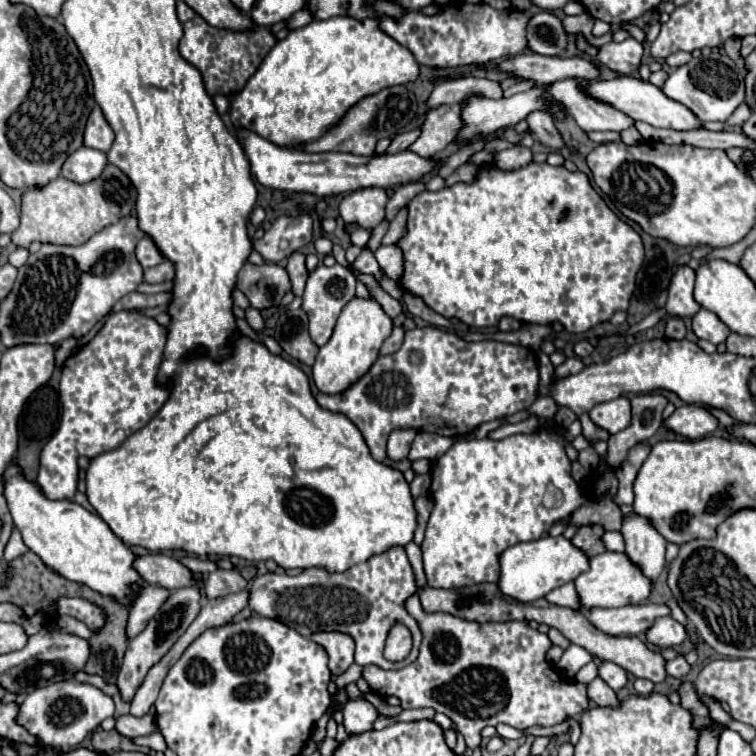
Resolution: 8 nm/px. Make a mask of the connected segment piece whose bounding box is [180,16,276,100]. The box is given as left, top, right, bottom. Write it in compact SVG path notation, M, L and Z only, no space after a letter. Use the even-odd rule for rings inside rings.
M194 16L192 20L184 22L184 36L180 40L180 54L184 60L188 60L192 66L196 66L204 78L206 92L210 96L224 96L232 100L240 88L248 82L248 78L256 72L260 60L272 50L276 44L276 36L266 26L254 26L250 30L224 30L210 26L204 18ZM210 42L216 42L218 48L210 50Z

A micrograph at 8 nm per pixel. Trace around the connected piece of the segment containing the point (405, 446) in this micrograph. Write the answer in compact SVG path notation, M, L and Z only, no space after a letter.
M396 430L392 432L392 436L388 438L388 458L392 462L400 462L408 456L408 450L410 450L410 444L414 440L416 432L412 430Z

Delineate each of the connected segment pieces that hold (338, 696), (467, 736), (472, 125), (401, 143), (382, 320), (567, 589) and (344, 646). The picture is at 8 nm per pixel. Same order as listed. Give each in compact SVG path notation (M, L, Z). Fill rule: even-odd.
M340 688L332 698L334 698L334 704L328 708L328 716L330 716L330 718L332 718L338 710L342 710L342 708L346 706L346 702L350 700L350 698L348 698L348 694L346 694L346 688Z
M416 596L408 600L408 612L418 620L424 640L416 662L404 666L402 670L382 670L378 666L364 666L362 678L380 696L398 696L404 710L410 708L434 708L446 714L460 730L468 748L476 748L482 740L480 732L486 726L496 726L500 722L526 730L532 726L554 726L566 718L580 714L588 708L588 696L584 684L570 684L546 662L546 652L552 646L546 634L532 630L526 622L502 622L502 624L478 624L458 616L437 612L425 612L420 608Z
M538 88L500 100L490 100L482 96L472 98L462 112L464 128L458 132L458 138L474 140L476 136L492 136L498 130L504 130L524 120L532 110L550 110L540 100Z
M420 126L412 128L412 130L408 130L408 132L398 134L398 136L392 140L392 144L390 144L388 152L390 152L390 154L394 154L394 152L408 150L408 148L410 148L410 146L412 146L412 144L418 140L418 136L420 136Z
M354 298L352 302L348 302L336 322L332 338L320 348L316 362L312 366L312 372L314 372L312 378L314 378L316 388L324 394L346 392L376 362L378 350L382 342L390 336L390 332L392 332L392 320L384 314L384 310L378 306L374 298L370 300Z
M572 582L552 590L550 594L546 594L546 600L550 604L556 604L556 606L568 606L568 608L576 608L576 590L572 588Z
M316 632L312 634L312 640L326 648L330 656L330 672L334 676L342 674L352 662L354 662L354 638L342 632Z

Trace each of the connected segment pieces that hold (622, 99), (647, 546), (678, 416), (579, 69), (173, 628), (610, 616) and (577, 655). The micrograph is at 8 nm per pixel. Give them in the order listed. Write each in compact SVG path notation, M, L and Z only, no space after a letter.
M616 76L612 80L604 80L604 82L592 82L588 86L588 94L594 96L596 100L604 100L608 104L612 104L614 108L622 110L624 114L628 114L634 120L642 120L652 124L654 128L672 128L672 130L702 130L702 122L698 120L698 116L688 110L684 104L670 100L668 96L664 96L664 92L656 86L652 86L650 82L644 80L636 80L630 76Z
M642 516L624 518L620 534L626 540L626 556L654 584L664 570L666 540Z
M684 404L676 408L674 414L666 418L662 424L664 428L688 440L700 440L704 436L710 436L718 428L716 418L704 406L694 406L694 404Z
M518 54L498 64L500 70L508 72L510 76L518 76L522 80L534 80L536 84L550 84L552 80L562 80L564 76L580 76L594 80L600 70L594 62L584 58L560 58L552 60L548 56L536 54Z
M178 588L176 592L170 592L168 600L162 604L162 608L156 612L156 616L148 622L148 626L128 642L128 650L124 654L122 668L116 678L116 686L120 690L120 696L124 702L132 702L136 690L144 682L148 670L156 666L168 650L176 644L176 640L186 632L186 628L194 622L194 618L200 612L200 592L196 588Z
M662 604L622 606L622 608L592 608L588 620L608 636L642 636L652 620L668 616L670 610Z
M570 644L566 650L564 650L564 656L554 664L566 678L574 678L576 672L584 666L592 662L592 654L588 650L584 650L582 646L576 646L576 644Z

